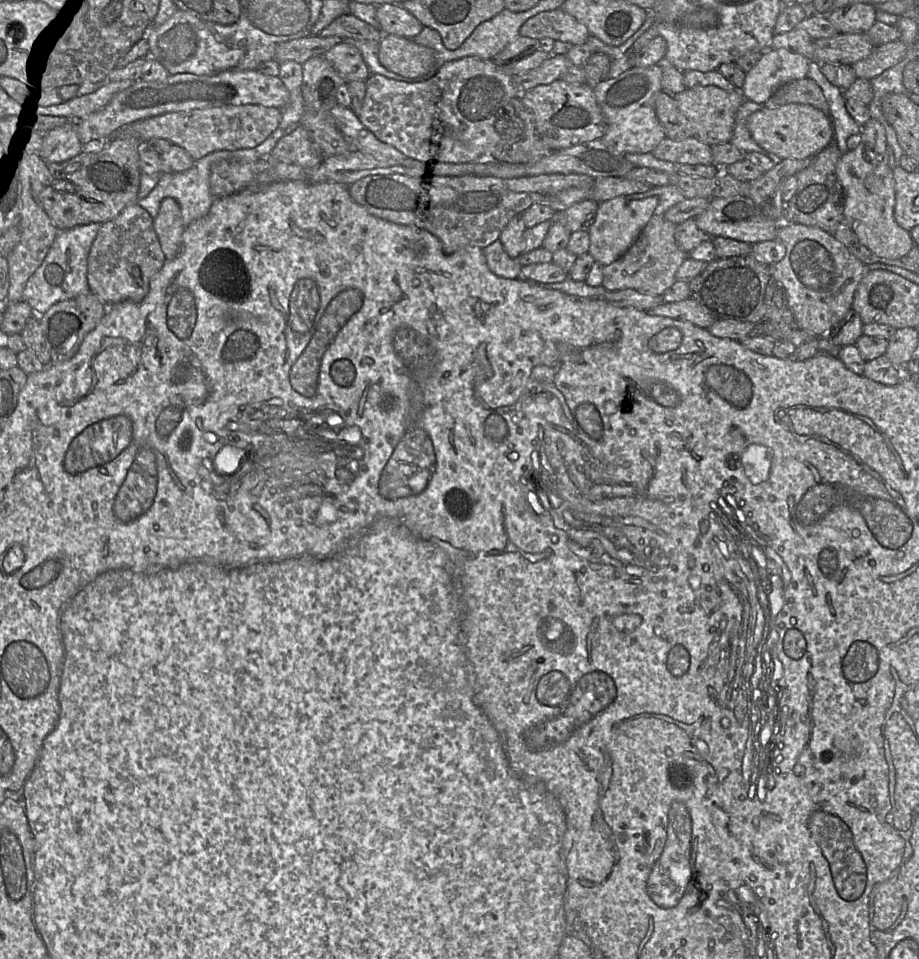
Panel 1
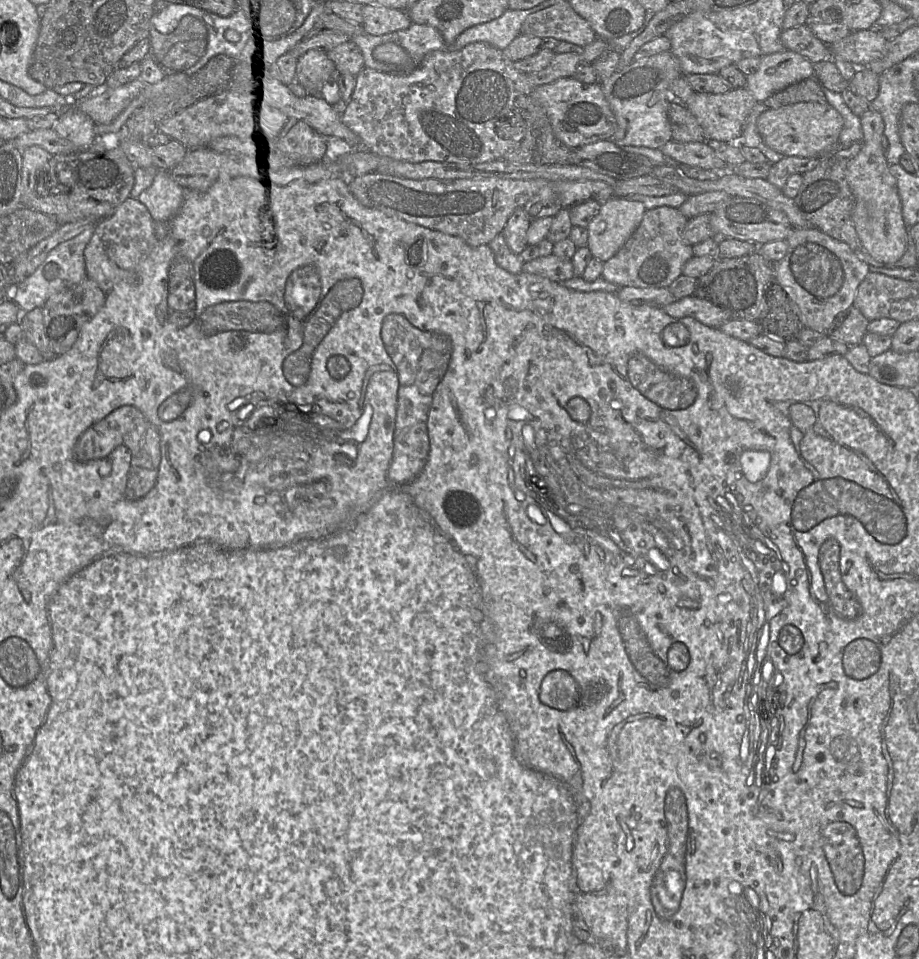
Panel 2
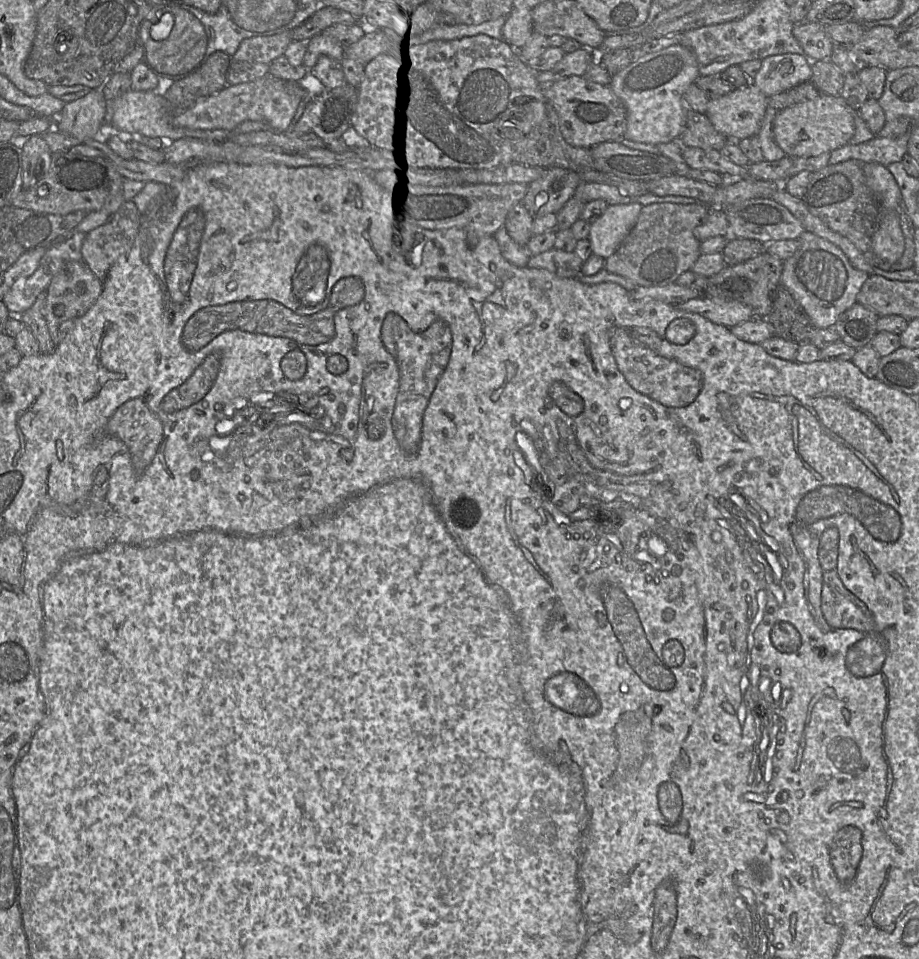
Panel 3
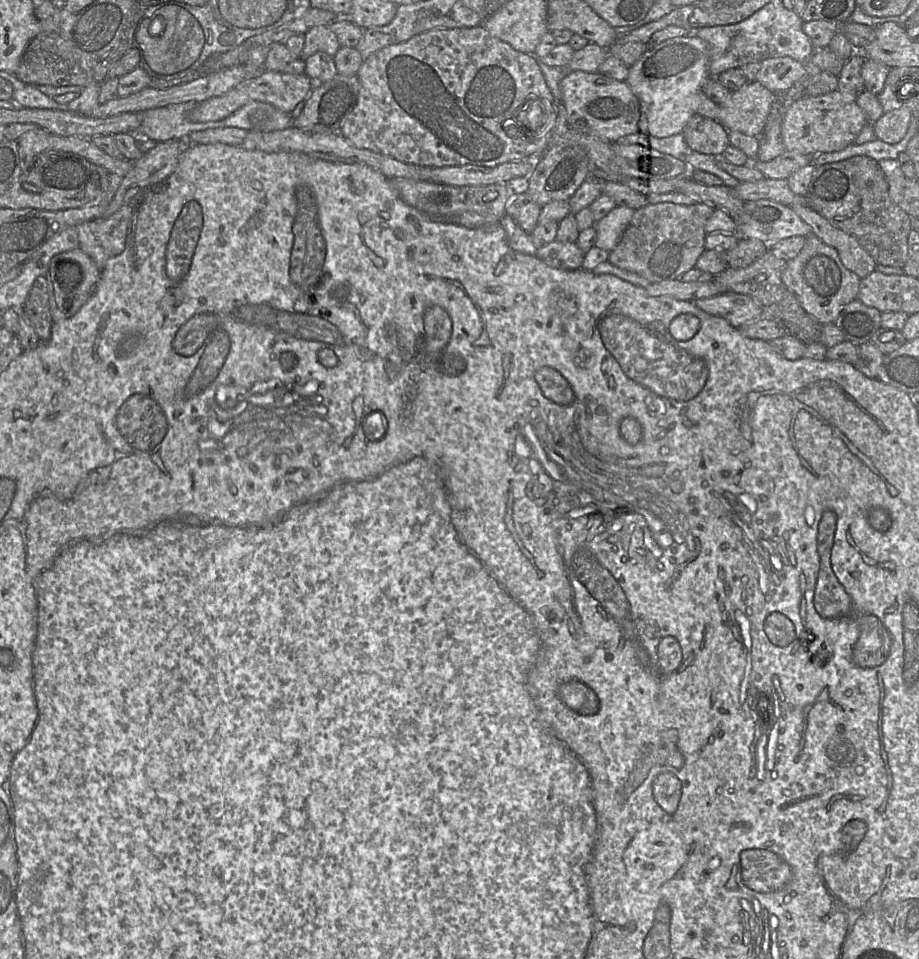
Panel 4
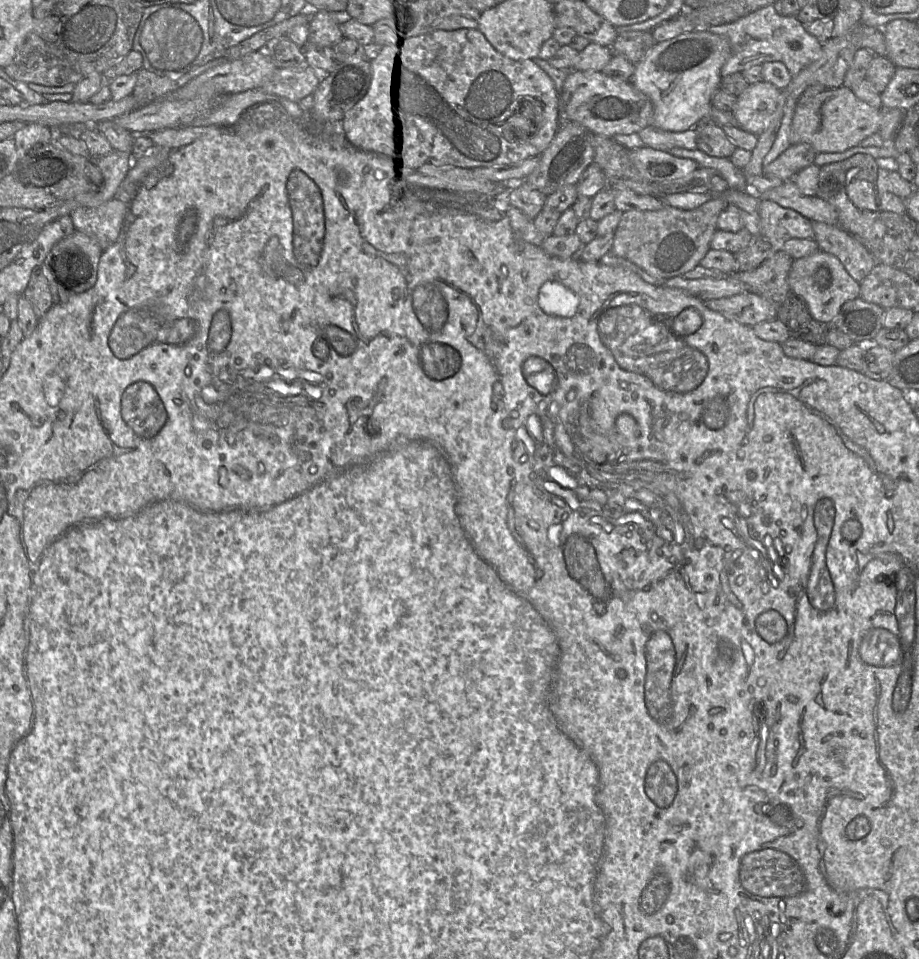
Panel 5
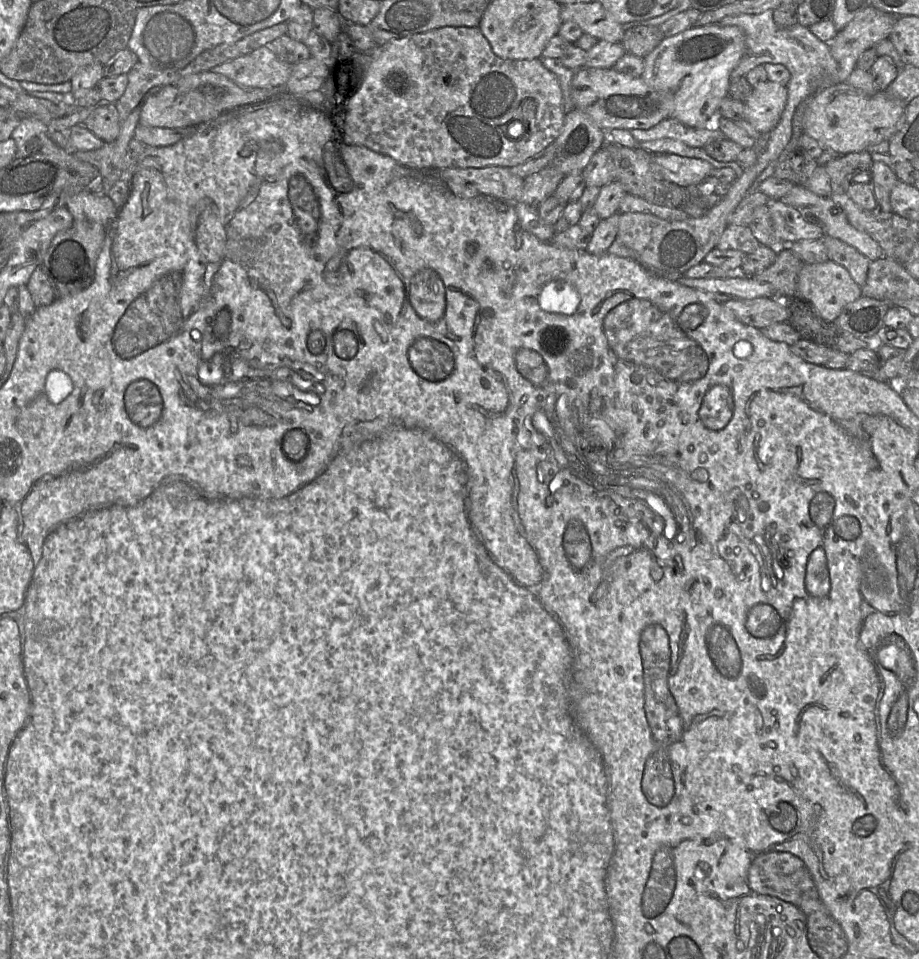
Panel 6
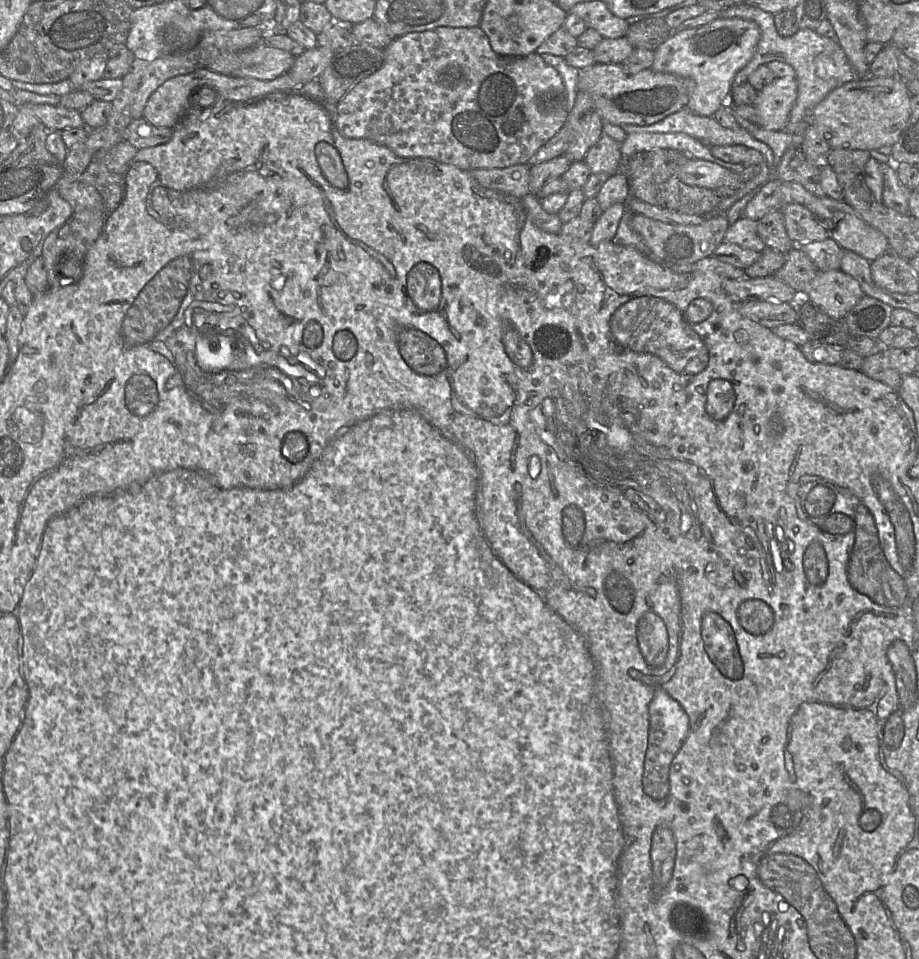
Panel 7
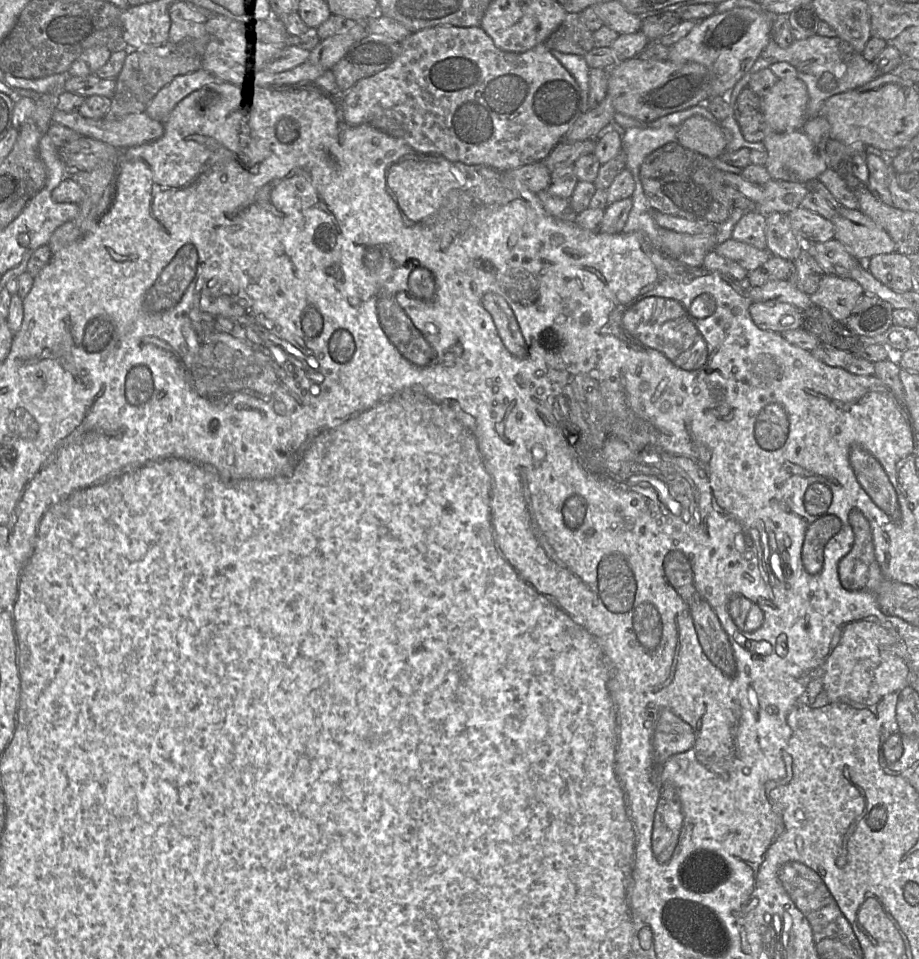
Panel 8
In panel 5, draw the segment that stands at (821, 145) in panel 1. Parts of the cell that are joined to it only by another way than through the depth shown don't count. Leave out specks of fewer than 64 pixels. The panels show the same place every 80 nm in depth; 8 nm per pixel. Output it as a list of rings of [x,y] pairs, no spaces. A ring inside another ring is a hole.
[[[845,86],[826,89],[805,103],[796,106],[792,124],[790,145],[806,143],[817,153],[844,152],[859,146],[866,137],[878,132],[884,109],[877,109],[861,101]]]

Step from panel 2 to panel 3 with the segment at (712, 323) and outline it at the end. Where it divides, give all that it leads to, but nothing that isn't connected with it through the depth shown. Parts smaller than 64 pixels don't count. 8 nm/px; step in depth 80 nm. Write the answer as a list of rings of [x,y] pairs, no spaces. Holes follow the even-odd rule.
[[[701,296],[674,305],[687,312],[699,314],[714,324],[728,328],[754,318],[751,308],[738,301],[712,300]]]

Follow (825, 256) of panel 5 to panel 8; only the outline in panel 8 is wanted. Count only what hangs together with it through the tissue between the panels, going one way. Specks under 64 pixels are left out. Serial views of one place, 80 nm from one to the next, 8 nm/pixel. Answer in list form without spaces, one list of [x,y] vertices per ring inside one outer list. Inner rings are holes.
[[[826,274],[817,290],[809,295],[813,304],[826,309],[838,321],[845,321],[865,294],[852,278]]]

